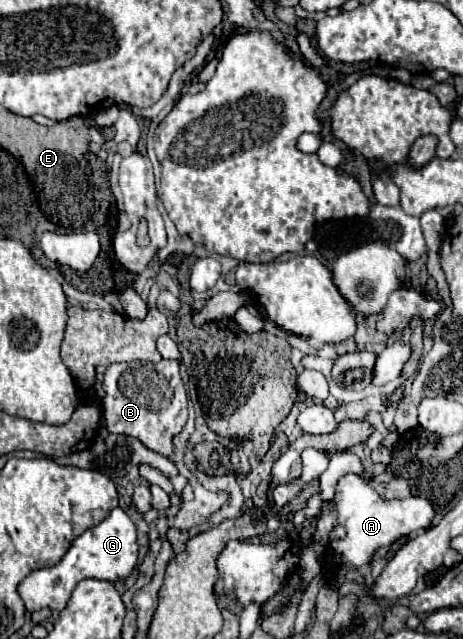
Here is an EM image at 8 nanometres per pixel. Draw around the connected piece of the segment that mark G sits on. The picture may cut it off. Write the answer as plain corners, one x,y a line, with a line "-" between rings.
114,508
110,516
100,522
98,526
86,530
82,536
78,536
66,556
52,568
42,568
30,572
18,586
18,594
26,604
26,610
36,612
42,608
50,610
64,610
66,602
70,600
70,592
76,588
76,584
84,578
96,578
96,580
108,580
116,582
120,578
128,578
132,568
138,560
138,542
136,542
136,526
128,518
128,514
122,508

